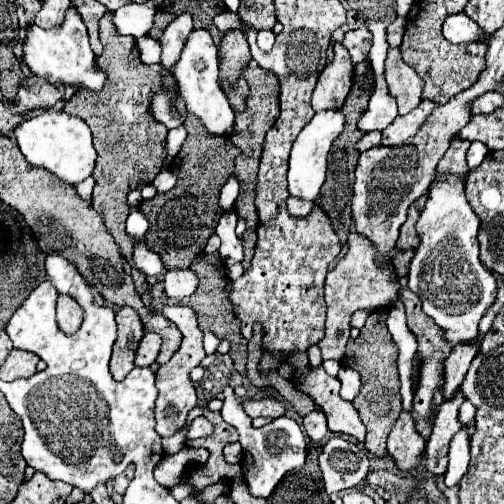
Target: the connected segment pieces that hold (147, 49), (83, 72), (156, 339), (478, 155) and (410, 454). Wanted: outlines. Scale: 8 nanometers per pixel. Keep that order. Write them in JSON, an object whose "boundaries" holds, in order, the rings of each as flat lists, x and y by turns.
{"boundaries":[[[144,36,144,38,138,38,136,44,138,44,138,50,140,50,140,60,144,64,156,64,158,62,160,48,158,48,158,42,154,38]],[[68,10,66,12,66,22,58,30,42,30,34,24,30,24,28,32,24,38,20,38,20,46,16,54,26,62,26,66,34,74,46,74,50,82,62,82,64,86,74,86,78,88,88,88,92,92,98,92,104,88,106,76,96,68,94,62,94,52,88,42,88,32,86,26,80,18,78,12]],[[146,332,140,340,140,346,136,350,136,360,134,364,136,366,150,366,156,356,158,356,158,350,160,350,160,344,162,344,162,338,154,332]],[[472,142,470,148,468,148,468,154,466,154,466,166,468,166,468,172,474,170,476,166,480,166,486,154,488,154,488,148,486,148,482,142]],[[402,410,388,436,388,454,400,470,412,470,424,456,424,444,426,440,416,432,412,414]]]}

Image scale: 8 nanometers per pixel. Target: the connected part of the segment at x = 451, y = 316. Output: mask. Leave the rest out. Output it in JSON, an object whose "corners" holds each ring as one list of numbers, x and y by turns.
{"corners":[[442,174,434,178,428,200,424,210,420,212,420,218,416,222,416,232,420,236,420,246,414,250,414,258,410,262,408,270,408,288,420,296,422,310,434,318,434,322,446,332,448,344,454,348,460,342,476,342,478,340,478,322,488,312,488,308,494,304,498,294,498,284,494,274,480,262,478,258,478,226,480,218,474,214,472,206,466,200,466,174]]}

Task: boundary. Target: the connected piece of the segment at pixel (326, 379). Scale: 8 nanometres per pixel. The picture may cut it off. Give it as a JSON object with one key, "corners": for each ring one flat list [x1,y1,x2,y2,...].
{"corners":[[322,366,310,368,306,374,292,376,290,382,310,396,314,404,324,412,328,430,334,434,348,434,356,438,358,442,364,442,366,428,362,426,362,420,358,418,358,412,354,412,354,406,340,398,340,382,324,372]]}

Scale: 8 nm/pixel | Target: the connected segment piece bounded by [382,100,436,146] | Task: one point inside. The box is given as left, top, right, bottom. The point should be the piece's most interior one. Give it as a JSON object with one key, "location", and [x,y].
{"location":[403,127]}

